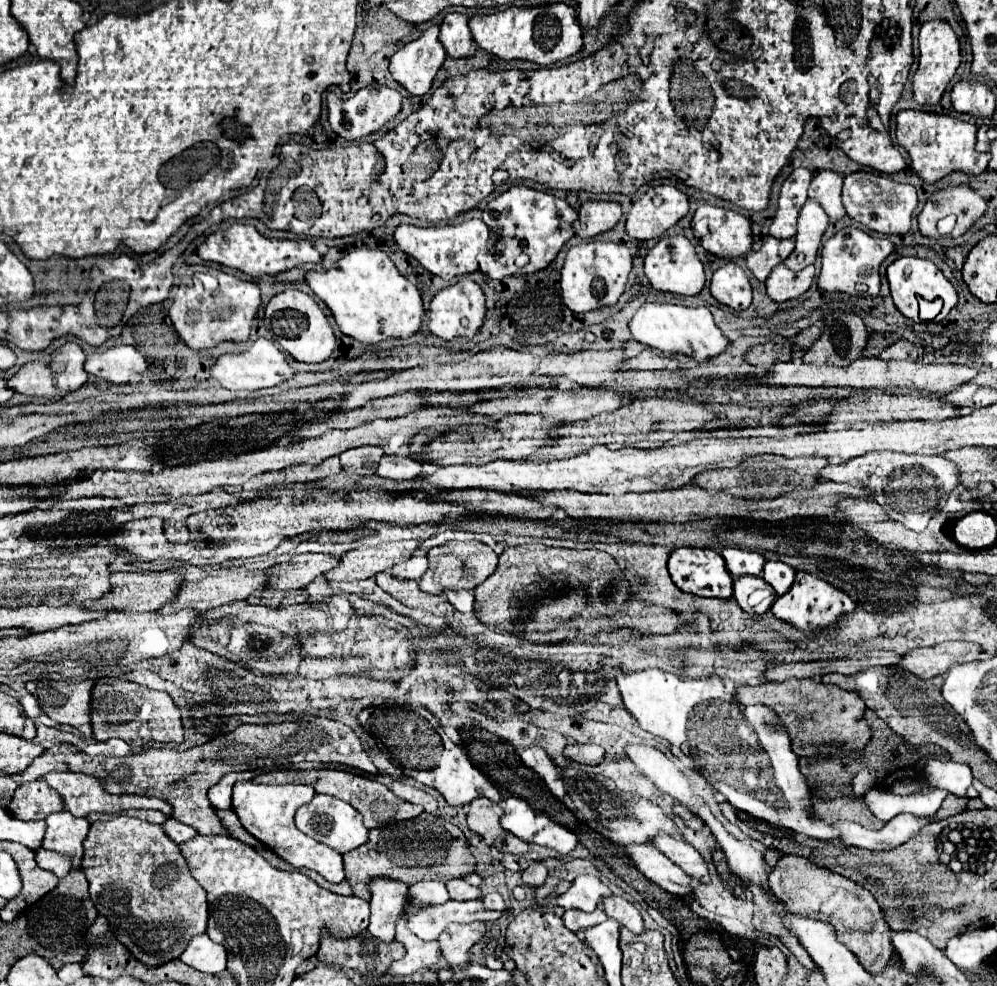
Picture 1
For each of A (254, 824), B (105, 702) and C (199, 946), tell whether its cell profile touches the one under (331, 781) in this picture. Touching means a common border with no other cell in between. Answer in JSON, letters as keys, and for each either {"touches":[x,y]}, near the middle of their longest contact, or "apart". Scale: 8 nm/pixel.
{"A":{"touches":[286,783]},"B":"apart","C":"apart"}

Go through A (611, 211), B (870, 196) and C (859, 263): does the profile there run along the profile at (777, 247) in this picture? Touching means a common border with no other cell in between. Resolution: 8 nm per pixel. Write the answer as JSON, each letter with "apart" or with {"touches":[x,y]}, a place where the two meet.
{"A":"apart","B":"apart","C":"apart"}

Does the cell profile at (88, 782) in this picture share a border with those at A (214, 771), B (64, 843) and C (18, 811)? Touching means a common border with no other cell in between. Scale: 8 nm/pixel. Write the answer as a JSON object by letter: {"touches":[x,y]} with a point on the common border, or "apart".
{"A":{"touches":[107,791]},"B":{"touches":[72,814]},"C":{"touches":[54,791]}}

